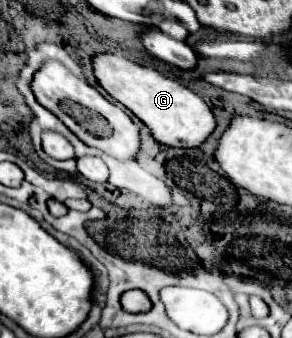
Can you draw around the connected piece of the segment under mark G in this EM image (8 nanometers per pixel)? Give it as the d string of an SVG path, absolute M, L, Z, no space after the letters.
M113 53L97 55L93 67L99 85L131 113L135 113L151 129L157 143L173 149L201 147L201 143L205 143L205 139L215 131L217 119L209 105L179 81Z

